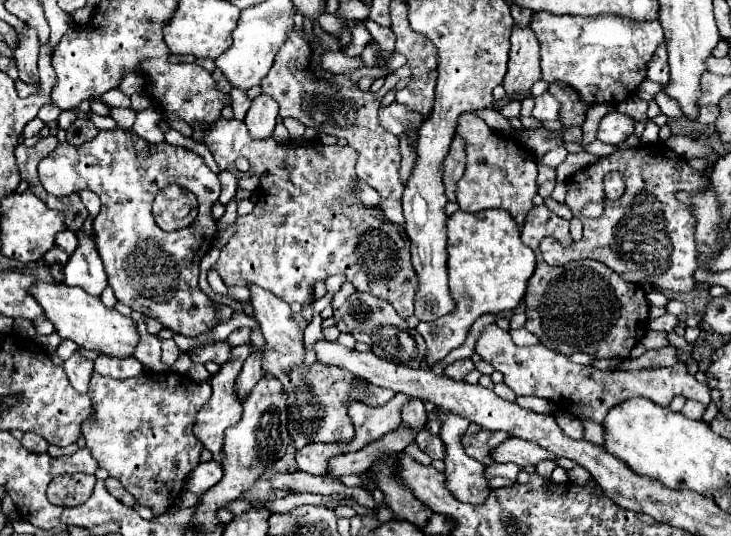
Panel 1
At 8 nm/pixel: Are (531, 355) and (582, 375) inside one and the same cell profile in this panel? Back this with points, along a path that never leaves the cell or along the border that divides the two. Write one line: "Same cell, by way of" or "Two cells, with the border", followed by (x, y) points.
Same cell, by way of (560, 380)

